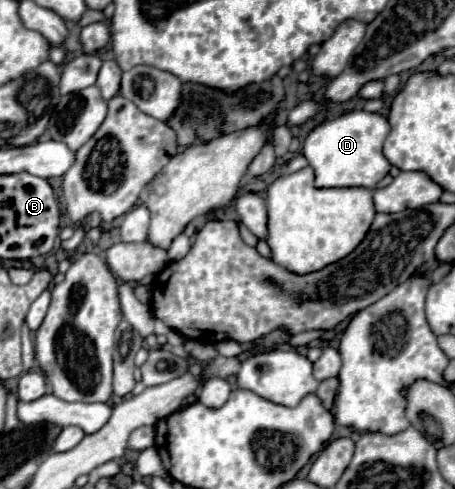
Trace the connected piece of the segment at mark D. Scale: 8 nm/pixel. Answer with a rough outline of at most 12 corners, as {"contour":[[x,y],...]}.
{"contour":[[354,110],[316,126],[302,154],[318,188],[376,184],[390,124]]}

